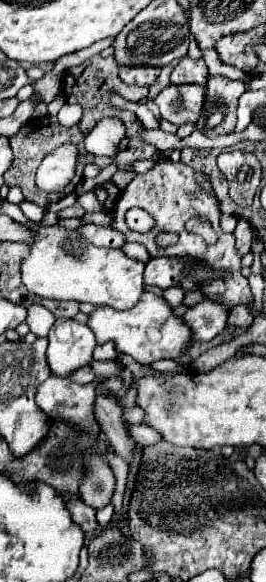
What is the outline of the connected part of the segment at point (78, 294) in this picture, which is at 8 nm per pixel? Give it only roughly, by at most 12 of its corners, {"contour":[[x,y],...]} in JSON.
{"contour":[[58,224],[30,228],[32,294],[132,308],[144,264]]}

